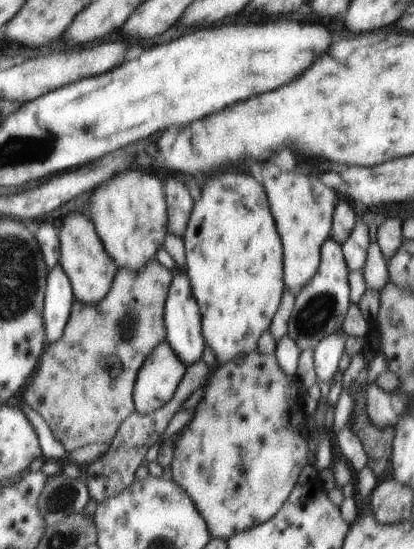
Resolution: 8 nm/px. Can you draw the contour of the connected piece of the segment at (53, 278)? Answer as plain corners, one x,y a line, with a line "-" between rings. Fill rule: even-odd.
58,261
47,274
47,287
43,300
43,321
47,343
53,343
63,335
75,299
70,279

